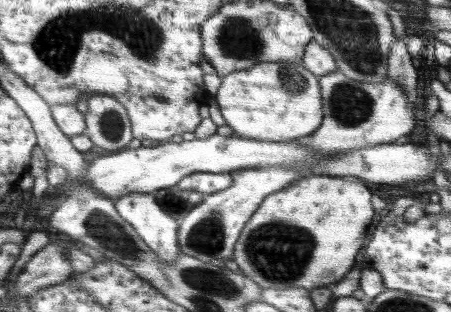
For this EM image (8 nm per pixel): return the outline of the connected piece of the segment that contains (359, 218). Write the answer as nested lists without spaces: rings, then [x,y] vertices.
[[[312,175],[302,181],[294,181],[290,189],[281,189],[266,196],[264,203],[253,213],[252,219],[245,225],[240,239],[234,248],[234,261],[240,272],[246,277],[258,281],[262,287],[272,289],[290,289],[290,287],[320,287],[340,281],[350,267],[354,265],[354,257],[360,247],[368,239],[368,227],[374,219],[374,207],[370,203],[370,189],[362,181],[344,181],[342,177],[328,175]]]

